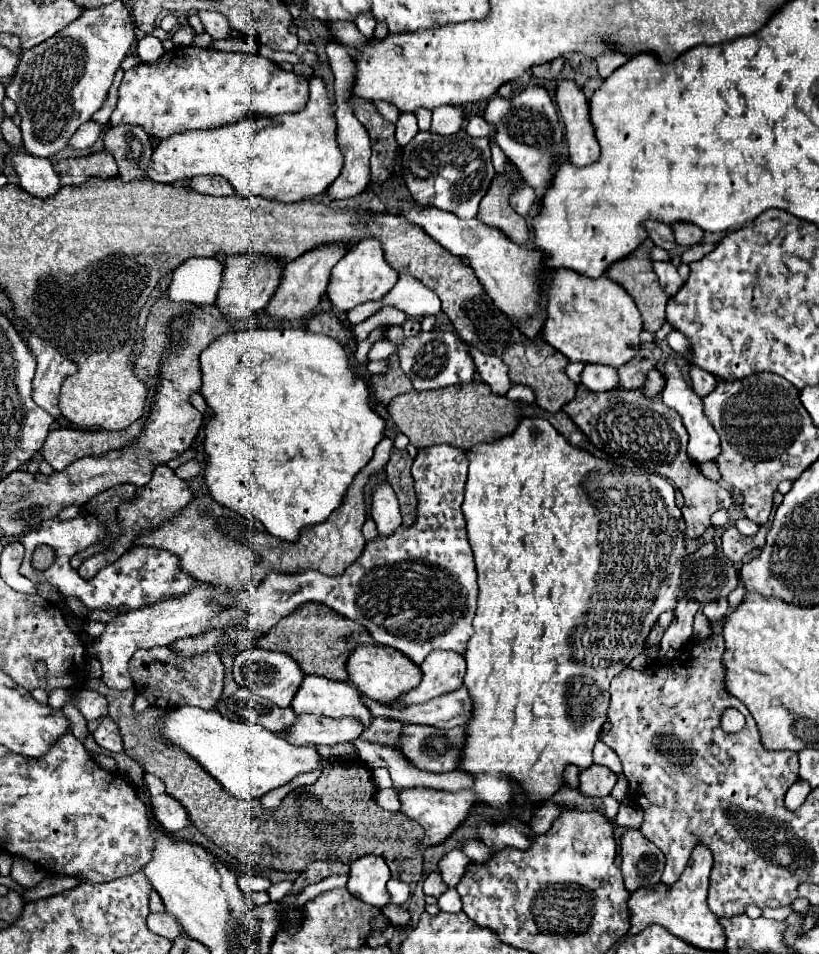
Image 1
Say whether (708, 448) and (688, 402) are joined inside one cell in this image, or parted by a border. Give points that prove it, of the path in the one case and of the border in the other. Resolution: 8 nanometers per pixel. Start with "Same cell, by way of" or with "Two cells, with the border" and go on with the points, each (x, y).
Same cell, by way of (707, 448)

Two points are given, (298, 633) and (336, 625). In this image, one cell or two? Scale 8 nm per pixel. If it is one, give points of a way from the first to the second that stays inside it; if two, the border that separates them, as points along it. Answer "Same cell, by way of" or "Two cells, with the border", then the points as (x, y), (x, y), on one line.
Same cell, by way of (317, 624)

